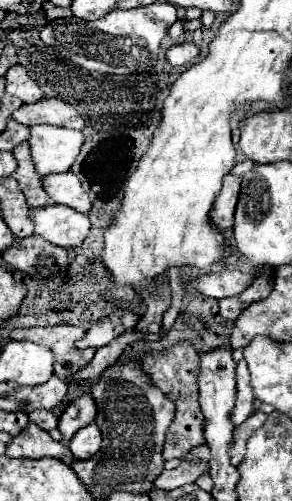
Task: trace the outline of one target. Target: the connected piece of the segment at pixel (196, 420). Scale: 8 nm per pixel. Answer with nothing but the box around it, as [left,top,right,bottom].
[142,343,204,459]

